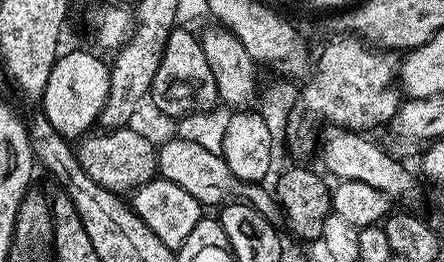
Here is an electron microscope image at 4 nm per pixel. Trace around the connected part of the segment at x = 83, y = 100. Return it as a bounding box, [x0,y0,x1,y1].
[42,50,110,140]

